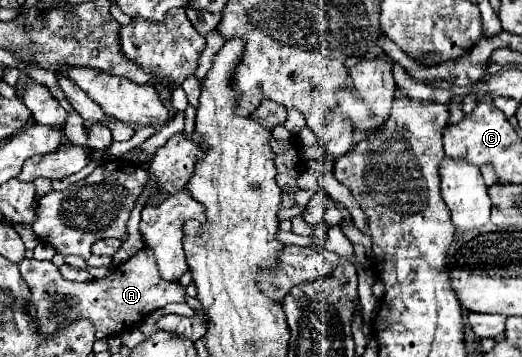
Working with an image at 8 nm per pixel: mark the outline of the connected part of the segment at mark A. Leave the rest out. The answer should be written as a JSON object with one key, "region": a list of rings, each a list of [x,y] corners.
{"region":[[[142,248],[128,262],[116,266],[106,278],[84,284],[64,280],[52,262],[40,262],[34,258],[22,260],[20,272],[32,292],[28,314],[36,320],[40,332],[44,334],[54,334],[72,320],[88,318],[96,326],[96,338],[108,338],[112,334],[122,334],[124,330],[136,328],[154,310],[164,308],[170,302],[184,302],[186,298],[186,290],[178,282],[160,278],[156,260],[148,248]]]}

